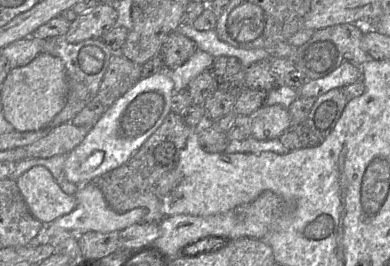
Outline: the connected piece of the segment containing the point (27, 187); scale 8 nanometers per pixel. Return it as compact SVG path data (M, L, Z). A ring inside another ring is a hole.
M44 166L32 167L16 183L30 213L43 224L51 224L77 206L76 197L64 193Z

